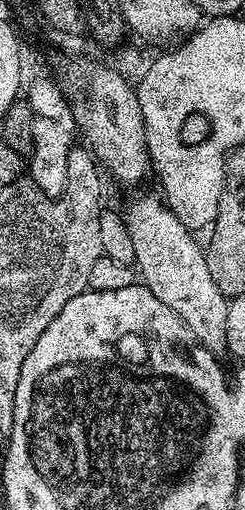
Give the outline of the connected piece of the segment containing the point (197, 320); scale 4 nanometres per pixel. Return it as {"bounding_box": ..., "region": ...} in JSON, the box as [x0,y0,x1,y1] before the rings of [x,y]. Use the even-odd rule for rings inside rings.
{"bounding_box":[124,196,228,349],"region":[[[157,196],[142,197],[124,209],[124,218],[132,247],[136,250],[134,265],[140,274],[141,284],[168,307],[188,327],[188,331],[204,349],[226,349],[228,300],[216,287],[212,271],[208,271],[203,246],[191,230],[176,219],[176,215]]]}

